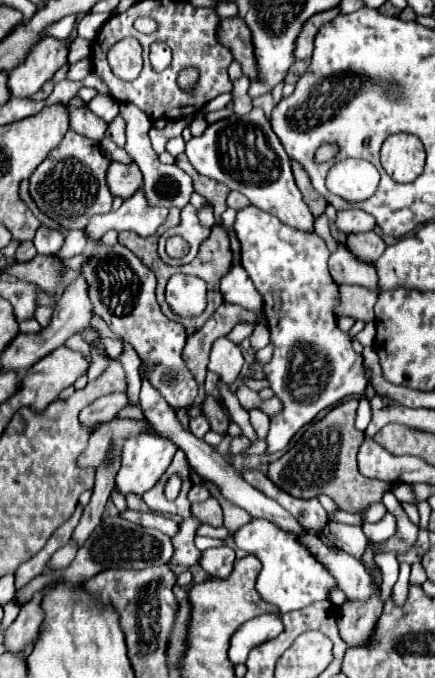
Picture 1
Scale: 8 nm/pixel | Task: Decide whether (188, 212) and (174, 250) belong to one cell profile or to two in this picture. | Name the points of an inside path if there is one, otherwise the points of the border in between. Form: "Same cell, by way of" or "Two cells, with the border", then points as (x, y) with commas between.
Two cells, with the border (167, 239), (169, 237), (175, 236), (176, 234), (179, 234), (181, 237), (183, 237), (183, 239), (186, 239), (189, 242), (189, 254), (183, 257)

